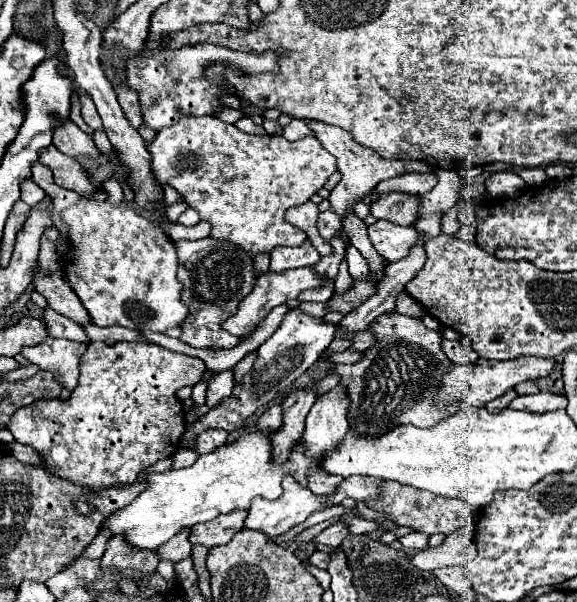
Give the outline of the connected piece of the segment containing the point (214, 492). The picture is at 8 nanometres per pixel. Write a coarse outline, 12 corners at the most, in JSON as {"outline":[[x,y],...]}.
{"outline":[[243,433],[147,489],[101,527],[155,551],[187,527],[301,485],[295,445],[271,465],[271,433]]}

